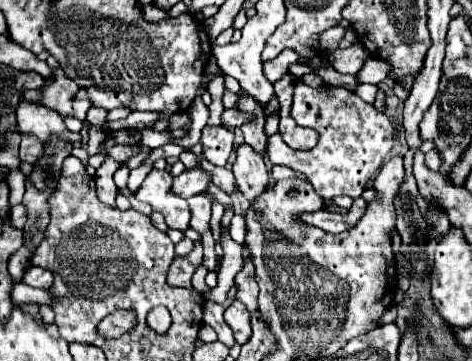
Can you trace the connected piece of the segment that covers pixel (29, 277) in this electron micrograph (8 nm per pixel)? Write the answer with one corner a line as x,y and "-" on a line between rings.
29,266
23,274
23,284
27,286
35,286
35,288
49,288
53,282
53,274
49,270
37,268
37,266

